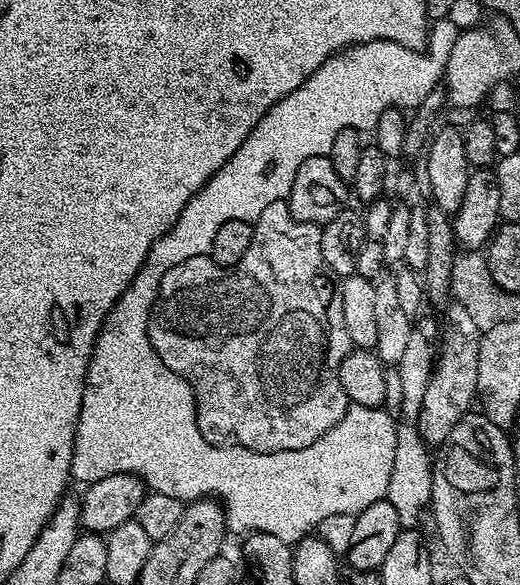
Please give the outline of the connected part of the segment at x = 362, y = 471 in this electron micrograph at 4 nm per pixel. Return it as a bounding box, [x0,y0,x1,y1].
[70,18,460,545]

